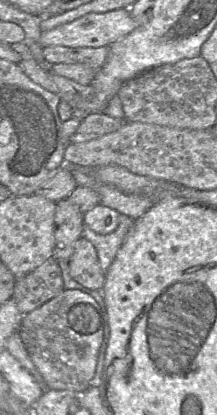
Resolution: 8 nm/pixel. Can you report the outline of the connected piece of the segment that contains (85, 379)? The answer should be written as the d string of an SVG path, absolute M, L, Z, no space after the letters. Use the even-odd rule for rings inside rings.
M64 289L23 315L17 331L43 378L46 390L84 393L90 387L103 340L101 308L91 295L76 289Z

